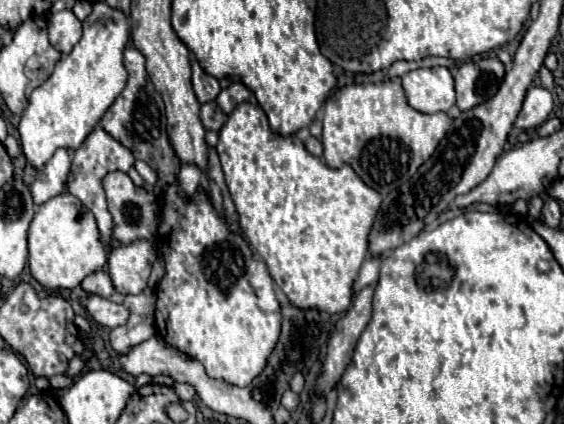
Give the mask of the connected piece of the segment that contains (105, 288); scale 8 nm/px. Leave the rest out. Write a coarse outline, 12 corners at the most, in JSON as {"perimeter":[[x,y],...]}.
{"perimeter":[[103,269],[85,277],[83,291],[119,303],[123,295],[113,289]]}

